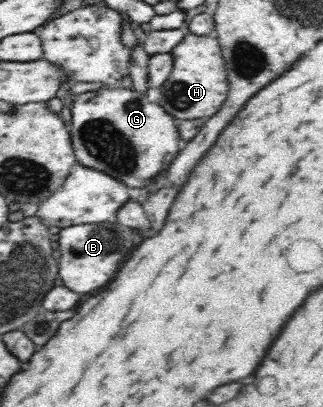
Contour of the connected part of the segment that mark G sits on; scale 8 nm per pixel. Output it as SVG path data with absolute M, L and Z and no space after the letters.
M120 85L113 88L102 86L96 91L86 91L77 95L71 108L71 116L70 131L74 152L78 156L77 162L96 170L104 170L134 188L148 186L148 182L154 176L164 172L182 144L182 138L180 138L178 126L174 124L175 118L172 114L168 114L160 103L150 101L146 92L124 88Z

